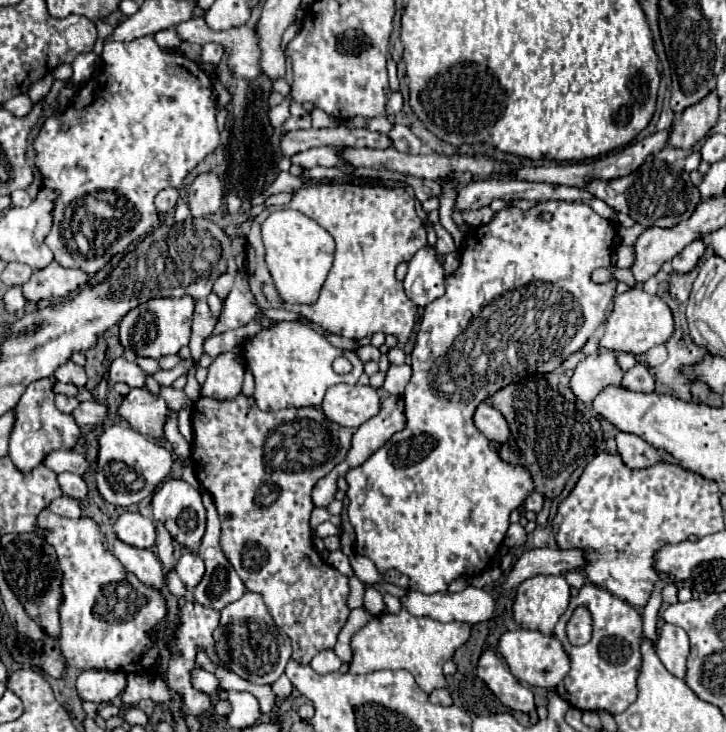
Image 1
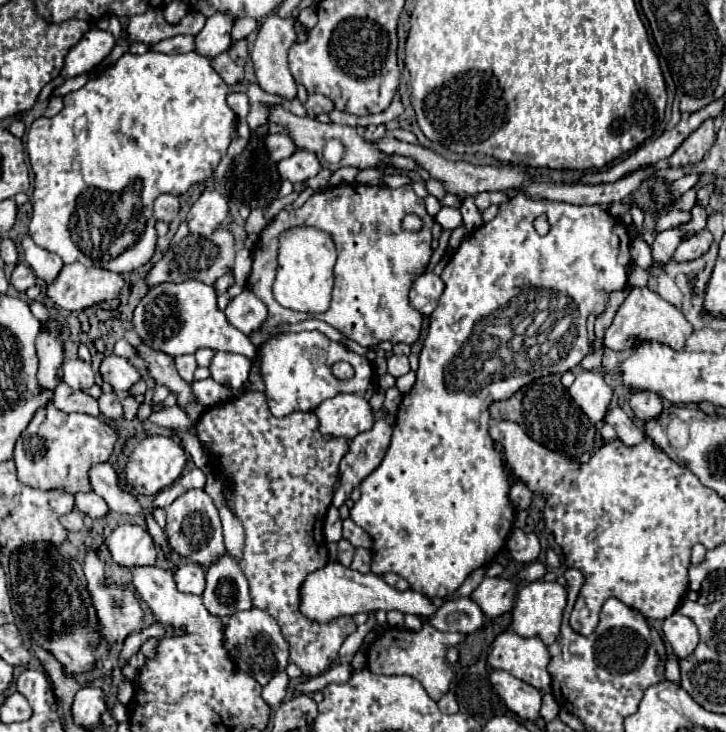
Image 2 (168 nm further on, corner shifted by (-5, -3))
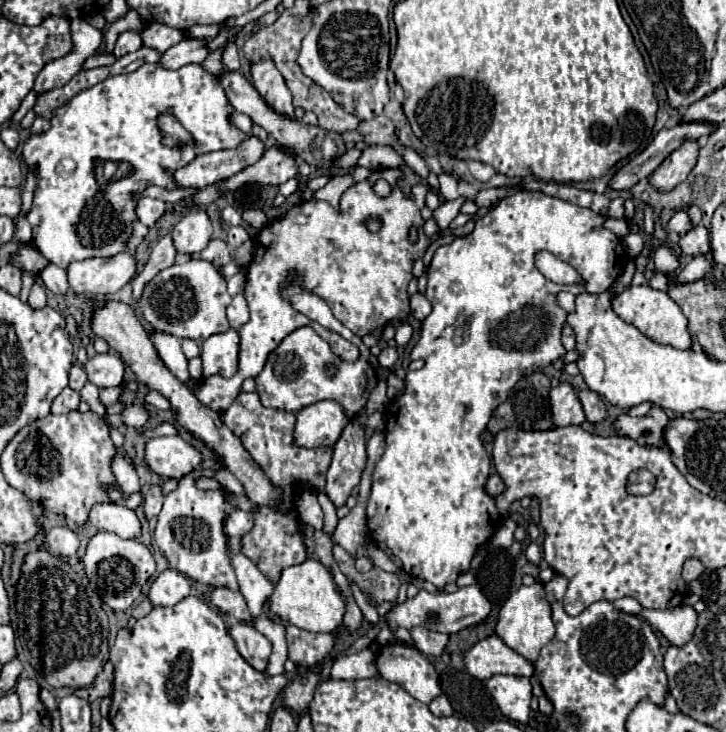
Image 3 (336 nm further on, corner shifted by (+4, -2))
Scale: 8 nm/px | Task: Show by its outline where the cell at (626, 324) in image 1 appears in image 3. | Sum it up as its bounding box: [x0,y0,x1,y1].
[613,284,691,350]

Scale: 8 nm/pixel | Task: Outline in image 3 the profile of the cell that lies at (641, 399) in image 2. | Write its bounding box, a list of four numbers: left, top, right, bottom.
[615,406,669,446]

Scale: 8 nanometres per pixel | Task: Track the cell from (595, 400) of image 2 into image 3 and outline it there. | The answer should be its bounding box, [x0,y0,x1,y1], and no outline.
[551,382,585,426]

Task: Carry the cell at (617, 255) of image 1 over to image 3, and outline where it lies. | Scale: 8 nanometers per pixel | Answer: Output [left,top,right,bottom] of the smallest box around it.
[623,232,643,258]

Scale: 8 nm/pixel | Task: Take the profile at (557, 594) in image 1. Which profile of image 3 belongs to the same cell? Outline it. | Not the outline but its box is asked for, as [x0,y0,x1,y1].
[495,582,555,662]

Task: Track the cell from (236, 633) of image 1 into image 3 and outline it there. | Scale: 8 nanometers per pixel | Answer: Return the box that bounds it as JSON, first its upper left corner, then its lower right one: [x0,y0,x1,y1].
[229,622,271,672]

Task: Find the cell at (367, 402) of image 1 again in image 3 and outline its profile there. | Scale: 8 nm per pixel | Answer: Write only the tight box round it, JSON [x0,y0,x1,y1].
[295,400,349,448]

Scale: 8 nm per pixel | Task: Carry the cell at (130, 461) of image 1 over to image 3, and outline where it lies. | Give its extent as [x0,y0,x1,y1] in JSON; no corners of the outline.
[145,436,201,478]

